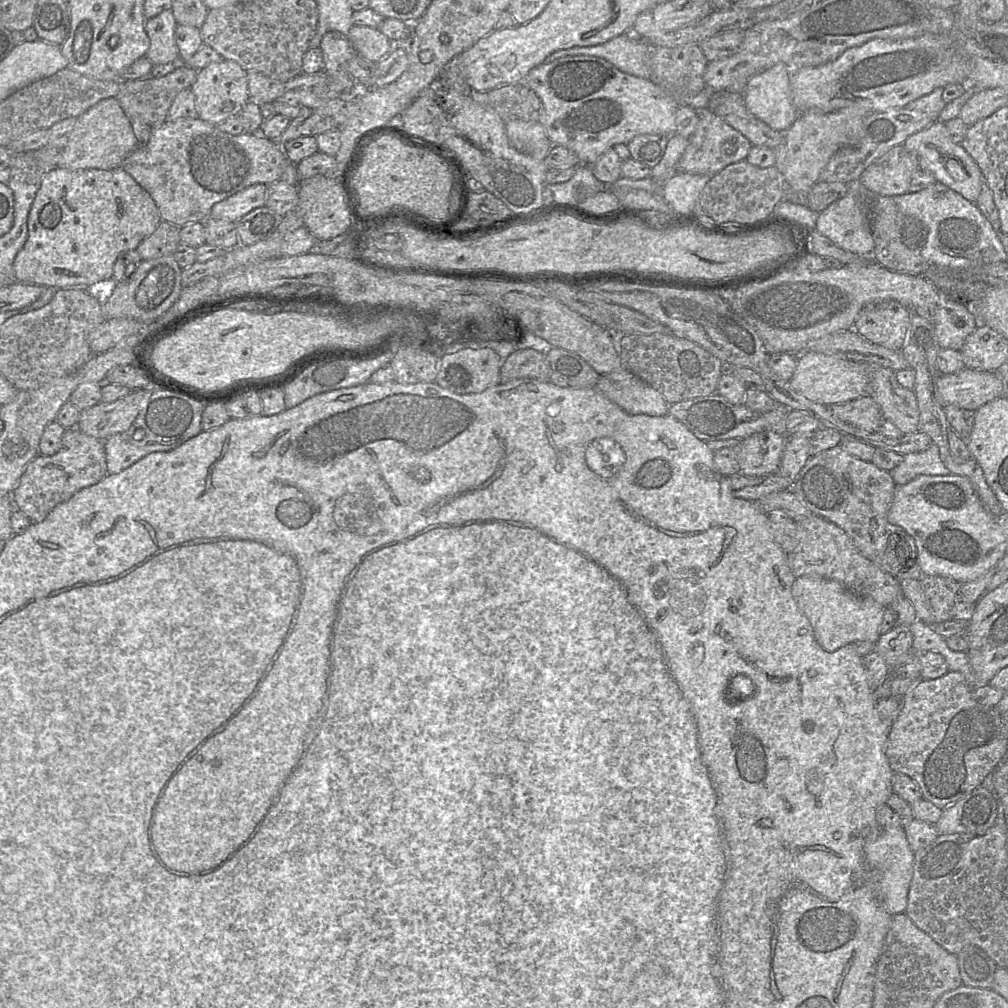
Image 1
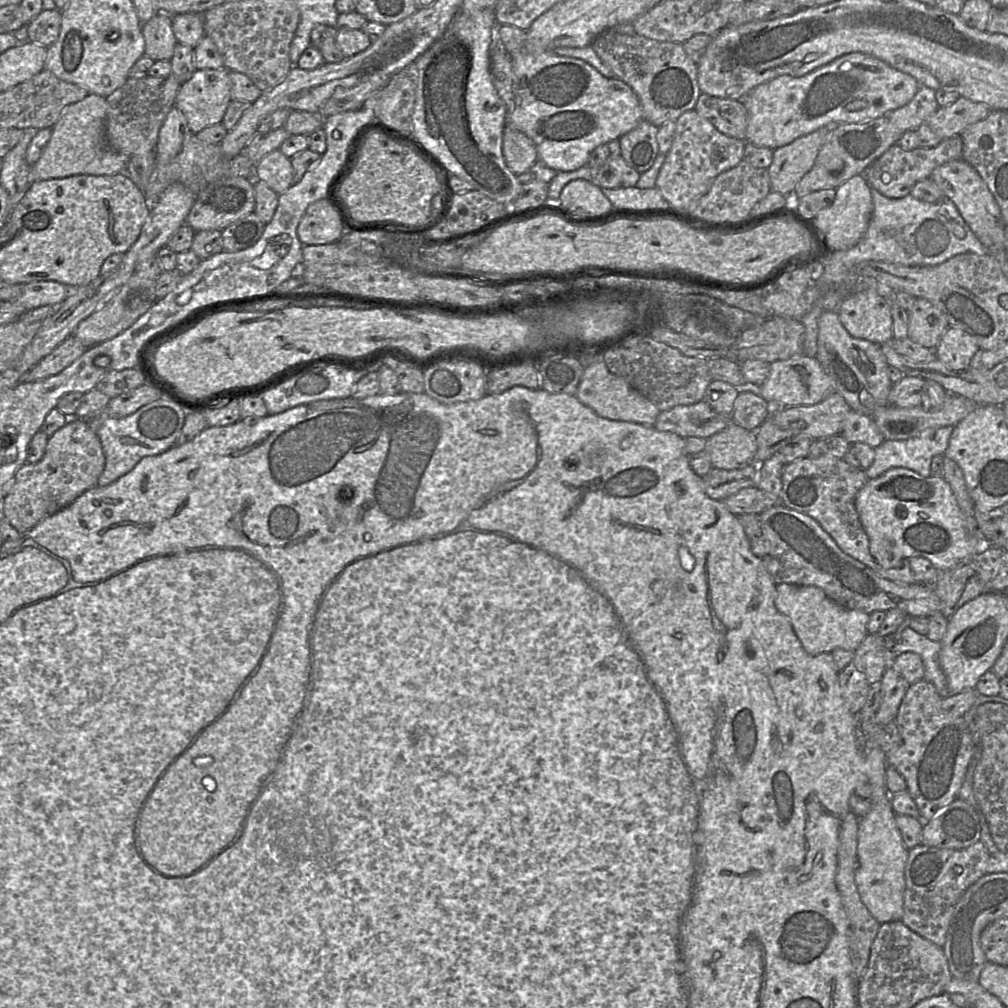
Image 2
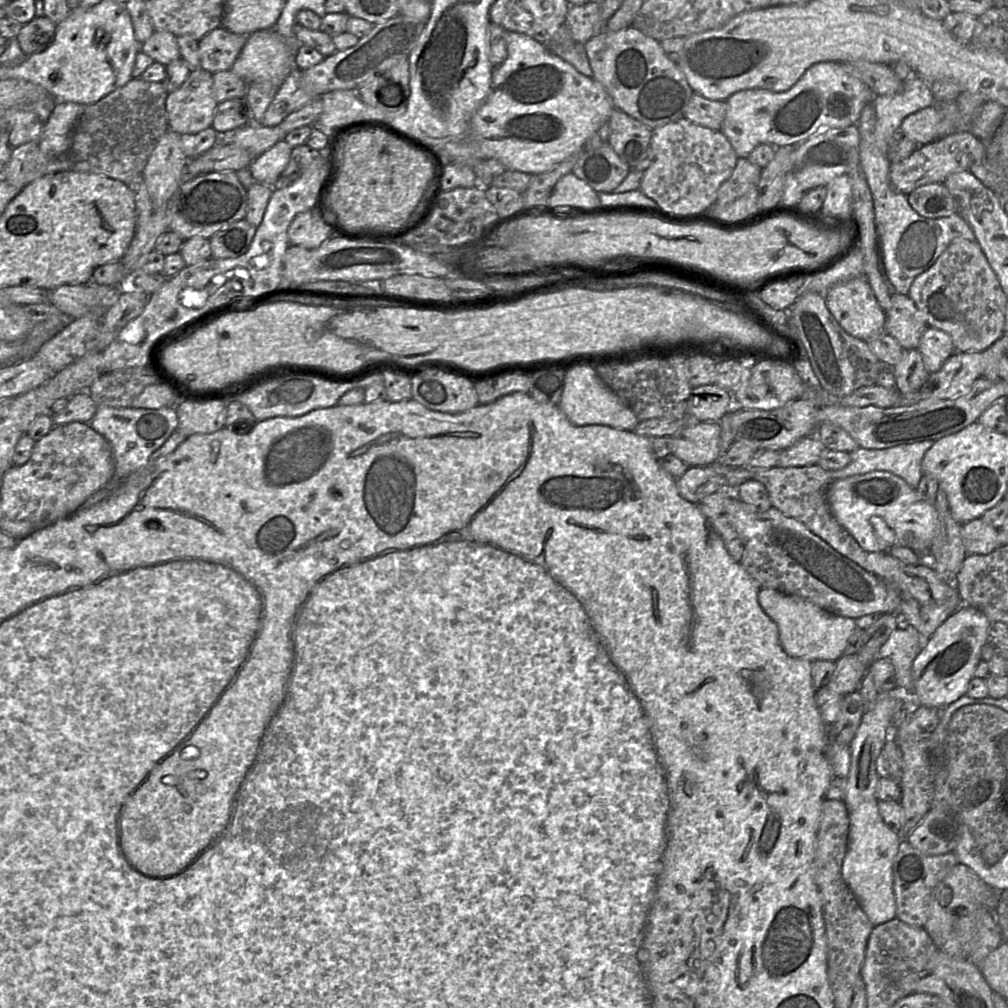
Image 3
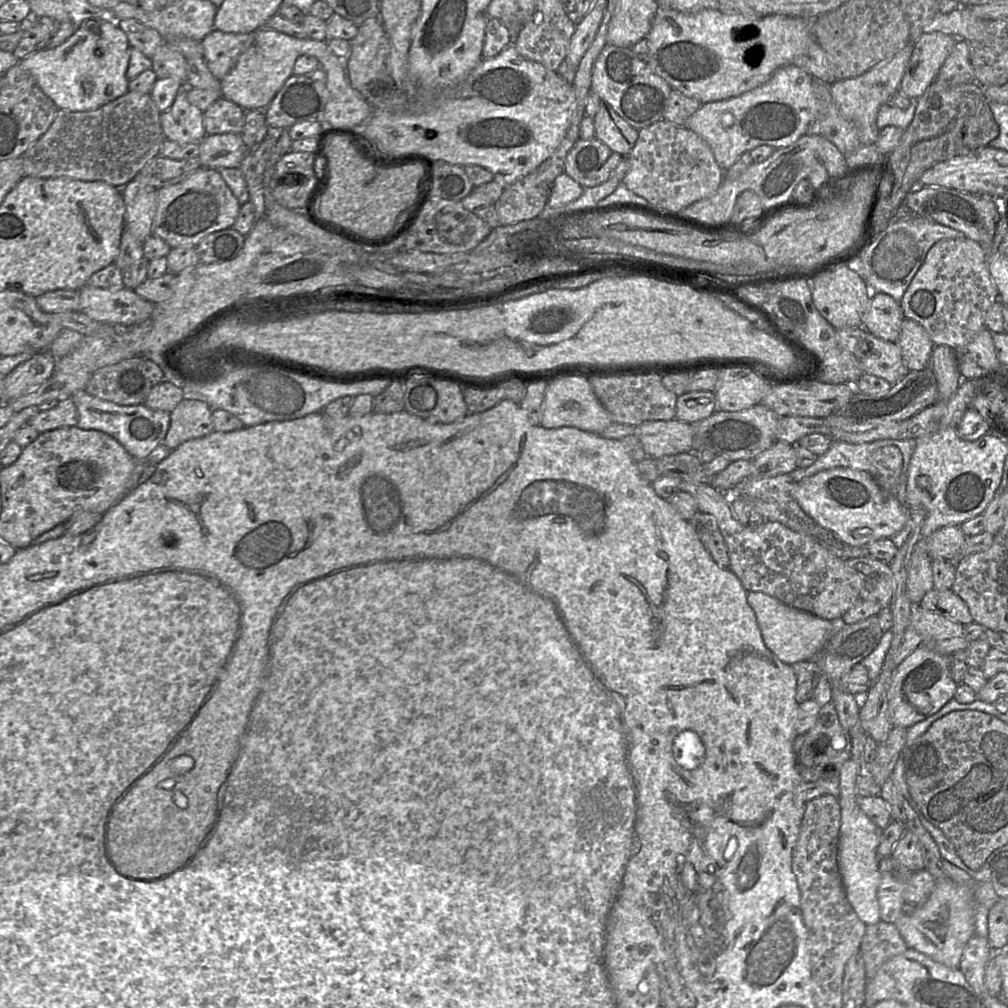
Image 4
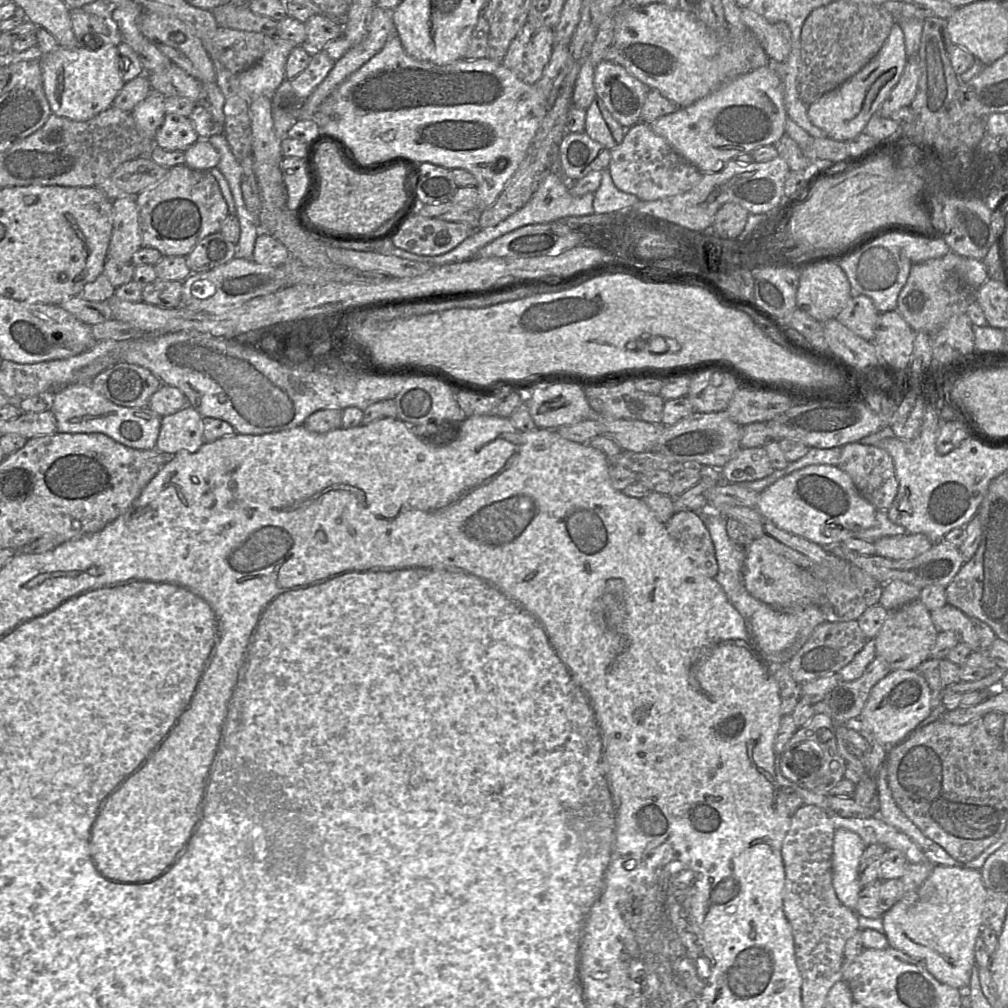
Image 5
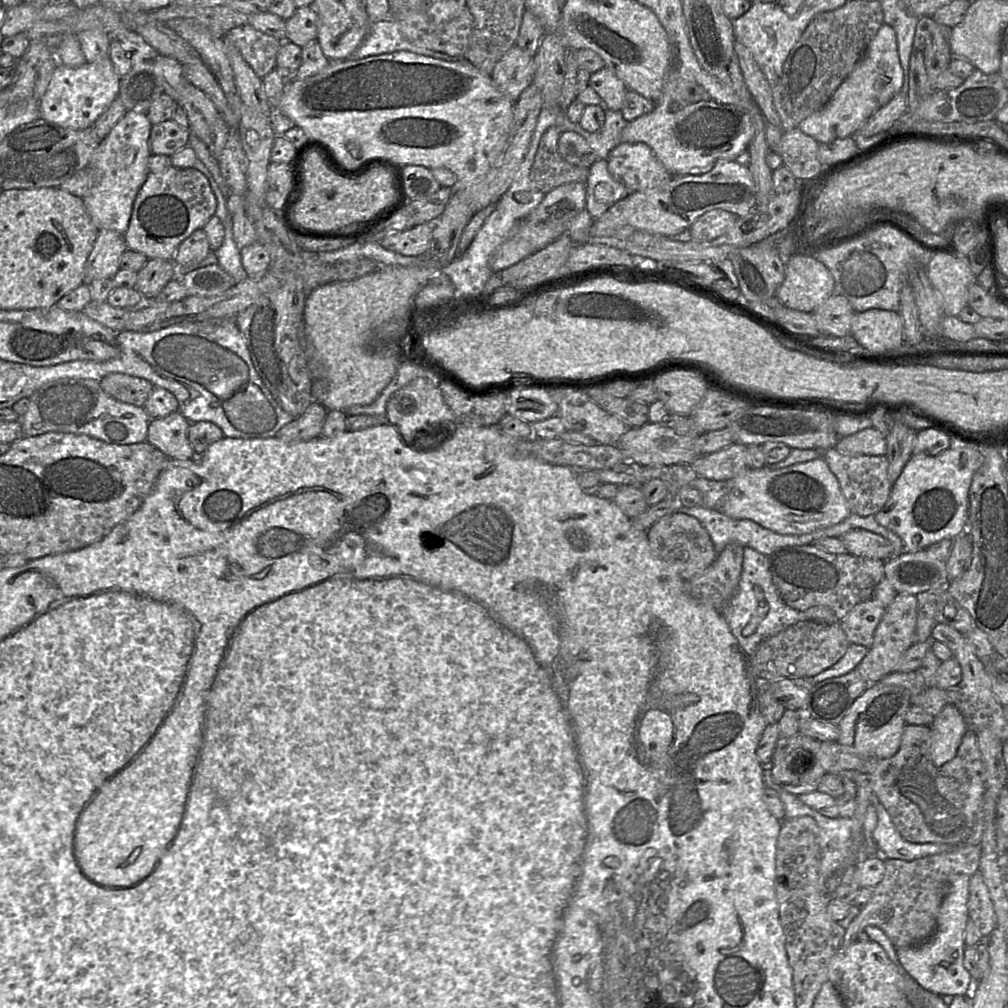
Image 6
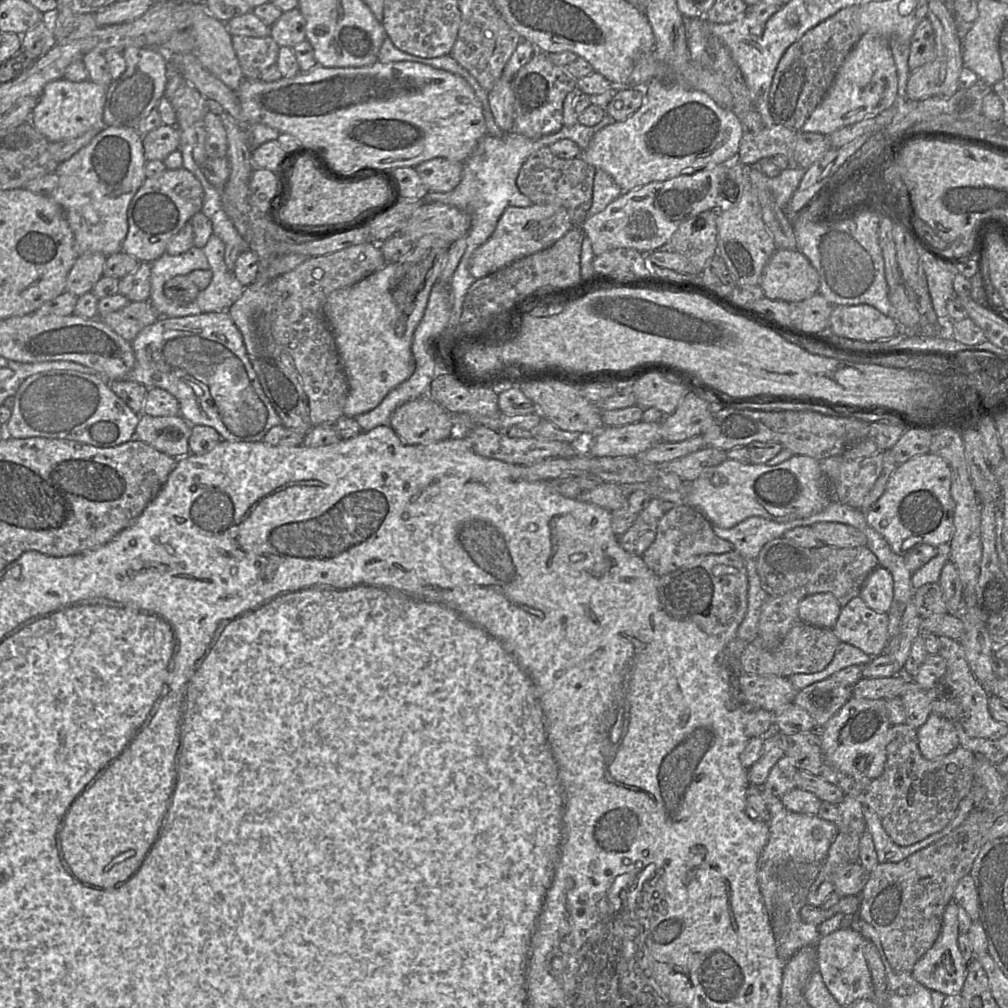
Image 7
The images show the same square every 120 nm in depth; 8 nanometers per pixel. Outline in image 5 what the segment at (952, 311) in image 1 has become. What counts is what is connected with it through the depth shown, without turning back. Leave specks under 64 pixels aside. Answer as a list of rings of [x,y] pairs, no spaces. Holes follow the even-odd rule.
[[[853,295],[836,320],[859,337],[873,341],[880,312],[865,295]]]

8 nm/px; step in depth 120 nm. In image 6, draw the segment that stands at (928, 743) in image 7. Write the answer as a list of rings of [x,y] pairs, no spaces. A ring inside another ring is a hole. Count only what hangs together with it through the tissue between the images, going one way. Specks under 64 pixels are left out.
[[[947,704],[928,727],[931,729],[930,758],[936,766],[942,766],[956,756],[967,731],[966,723],[958,709]]]

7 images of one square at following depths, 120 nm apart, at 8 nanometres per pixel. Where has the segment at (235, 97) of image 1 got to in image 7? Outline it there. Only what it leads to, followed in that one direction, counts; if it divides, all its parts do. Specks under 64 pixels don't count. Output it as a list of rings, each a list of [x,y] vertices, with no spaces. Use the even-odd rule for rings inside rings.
[[[163,124],[144,135],[142,143],[147,161],[164,161],[169,154],[179,149],[180,132],[175,126]]]

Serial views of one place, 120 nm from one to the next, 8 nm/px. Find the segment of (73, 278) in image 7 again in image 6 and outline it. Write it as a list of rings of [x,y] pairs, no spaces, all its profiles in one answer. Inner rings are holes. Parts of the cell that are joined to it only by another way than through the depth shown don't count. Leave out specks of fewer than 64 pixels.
[[[100,230],[84,266],[83,284],[90,285],[96,279],[112,278],[120,270],[120,259],[127,249],[123,234]]]

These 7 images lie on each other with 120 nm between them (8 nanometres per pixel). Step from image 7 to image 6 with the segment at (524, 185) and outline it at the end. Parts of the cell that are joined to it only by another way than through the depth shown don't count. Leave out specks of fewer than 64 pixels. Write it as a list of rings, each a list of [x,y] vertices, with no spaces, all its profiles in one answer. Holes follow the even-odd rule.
[[[556,126],[545,131],[531,168],[534,187],[545,195],[563,184],[585,183],[589,175],[589,168],[572,165],[560,156],[557,147],[560,135]]]

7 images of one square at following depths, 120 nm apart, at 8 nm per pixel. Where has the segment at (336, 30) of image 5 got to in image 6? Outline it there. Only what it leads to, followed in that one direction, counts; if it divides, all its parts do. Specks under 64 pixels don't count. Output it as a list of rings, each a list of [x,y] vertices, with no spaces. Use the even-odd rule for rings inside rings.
[[[312,7],[297,8],[286,21],[286,41],[301,48],[317,40],[319,18]]]

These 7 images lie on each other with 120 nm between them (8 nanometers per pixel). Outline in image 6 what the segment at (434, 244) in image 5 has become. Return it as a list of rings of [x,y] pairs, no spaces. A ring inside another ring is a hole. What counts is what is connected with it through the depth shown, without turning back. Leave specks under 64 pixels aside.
[[[423,223],[402,231],[393,231],[379,243],[385,249],[404,256],[421,256],[430,247],[432,232],[433,223]]]

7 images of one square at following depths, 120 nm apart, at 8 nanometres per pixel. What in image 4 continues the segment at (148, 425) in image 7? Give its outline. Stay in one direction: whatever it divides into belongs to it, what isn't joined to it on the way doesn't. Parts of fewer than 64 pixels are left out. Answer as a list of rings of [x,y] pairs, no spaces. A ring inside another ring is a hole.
[[[184,398],[170,412],[170,426],[163,447],[171,451],[188,440],[213,432],[212,410],[204,401]]]

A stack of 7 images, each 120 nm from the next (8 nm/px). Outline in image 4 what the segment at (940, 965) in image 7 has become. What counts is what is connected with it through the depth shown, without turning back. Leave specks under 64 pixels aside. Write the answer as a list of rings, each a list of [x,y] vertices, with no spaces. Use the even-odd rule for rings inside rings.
[[[937,880],[928,899],[917,909],[902,915],[894,923],[909,949],[916,950],[950,968],[959,968],[963,950],[976,933],[975,900],[988,902],[997,898],[991,883],[976,882],[971,889],[951,880]]]

